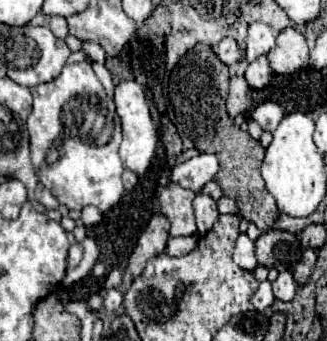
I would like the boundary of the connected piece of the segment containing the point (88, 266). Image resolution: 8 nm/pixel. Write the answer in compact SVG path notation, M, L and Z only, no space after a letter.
M85 237L81 241L81 247L83 247L83 257L81 257L79 265L73 271L67 271L67 275L63 277L62 283L76 283L93 269L95 261L99 257L99 247L95 245L95 241L91 237Z

